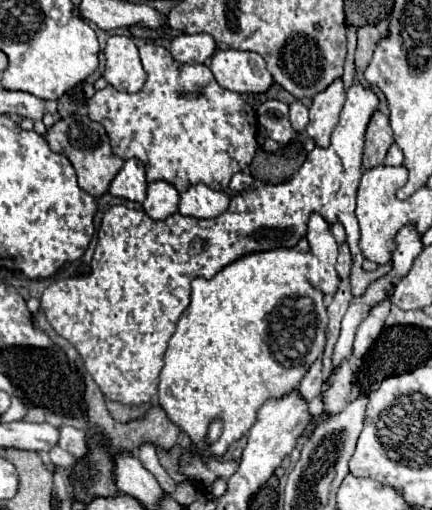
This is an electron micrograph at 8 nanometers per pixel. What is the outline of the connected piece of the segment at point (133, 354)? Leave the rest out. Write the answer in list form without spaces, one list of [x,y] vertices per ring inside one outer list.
[[[356,81],[348,89],[340,121],[330,135],[328,147],[316,145],[308,155],[308,159],[304,161],[304,165],[300,167],[300,171],[294,175],[294,179],[278,185],[266,183],[258,189],[234,195],[228,211],[214,219],[196,219],[174,213],[164,221],[152,221],[142,209],[128,209],[126,205],[114,205],[104,213],[98,229],[98,245],[92,257],[92,273],[52,283],[40,299],[40,307],[44,309],[48,323],[54,327],[54,331],[62,335],[80,353],[80,357],[86,363],[86,369],[90,371],[96,385],[102,389],[106,397],[122,401],[124,405],[140,405],[150,401],[156,395],[158,373],[162,369],[162,357],[166,345],[174,335],[176,323],[188,305],[192,279],[194,277],[212,279],[220,269],[250,253],[272,251],[280,247],[288,249],[296,247],[298,241],[306,237],[306,225],[310,219],[308,215],[312,213],[322,215],[328,225],[334,223],[344,225],[353,261],[350,273],[352,293],[362,293],[362,289],[366,289],[366,281],[382,273],[382,267],[378,267],[374,273],[366,273],[362,268],[364,256],[359,248],[360,229],[354,215],[356,189],[362,177],[364,133],[372,113],[378,109],[378,103],[380,103],[378,95],[372,91],[372,87],[364,87],[362,83]]]

